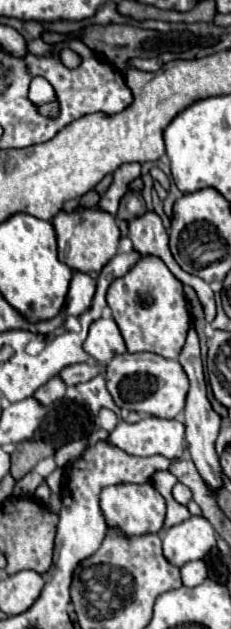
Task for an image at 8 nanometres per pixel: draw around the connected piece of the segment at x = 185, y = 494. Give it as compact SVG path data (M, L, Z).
M177 482L177 484L173 486L173 498L175 498L179 504L185 506L185 504L191 500L191 490L189 490L187 486L183 486L183 484Z

